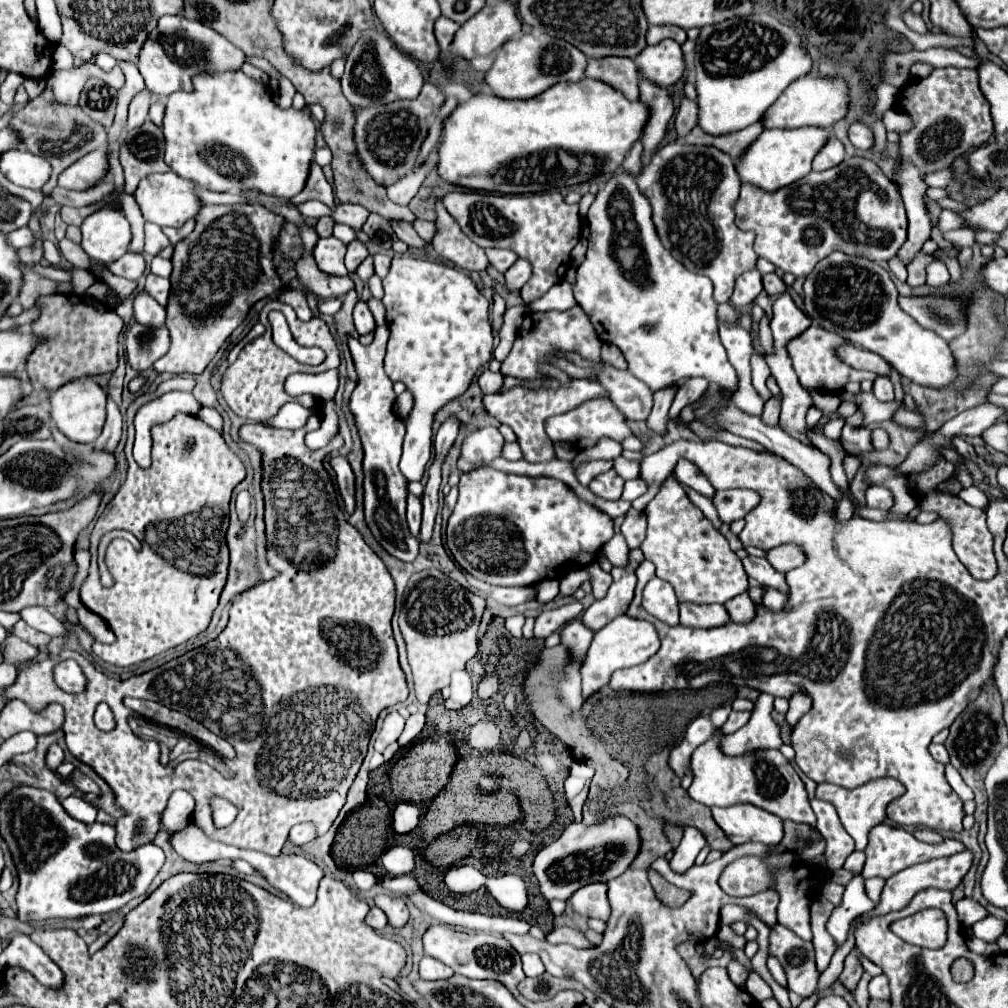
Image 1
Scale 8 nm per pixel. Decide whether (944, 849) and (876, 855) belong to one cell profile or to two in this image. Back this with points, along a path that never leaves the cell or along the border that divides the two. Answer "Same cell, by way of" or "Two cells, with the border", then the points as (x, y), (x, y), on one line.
Same cell, by way of (910, 847)

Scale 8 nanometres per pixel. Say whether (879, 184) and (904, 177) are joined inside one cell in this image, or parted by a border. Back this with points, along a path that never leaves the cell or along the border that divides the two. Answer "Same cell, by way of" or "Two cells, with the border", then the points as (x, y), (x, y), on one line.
Two cells, with the border (894, 182), (901, 193), (908, 220), (908, 238), (903, 246), (901, 246), (899, 252), (897, 252), (897, 255)

